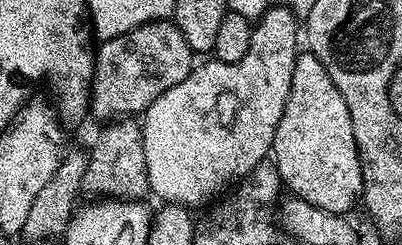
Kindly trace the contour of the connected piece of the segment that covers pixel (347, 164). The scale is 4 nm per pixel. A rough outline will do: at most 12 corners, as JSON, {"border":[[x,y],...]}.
{"border":[[298,51],[271,160],[319,210],[358,207],[351,114]]}

